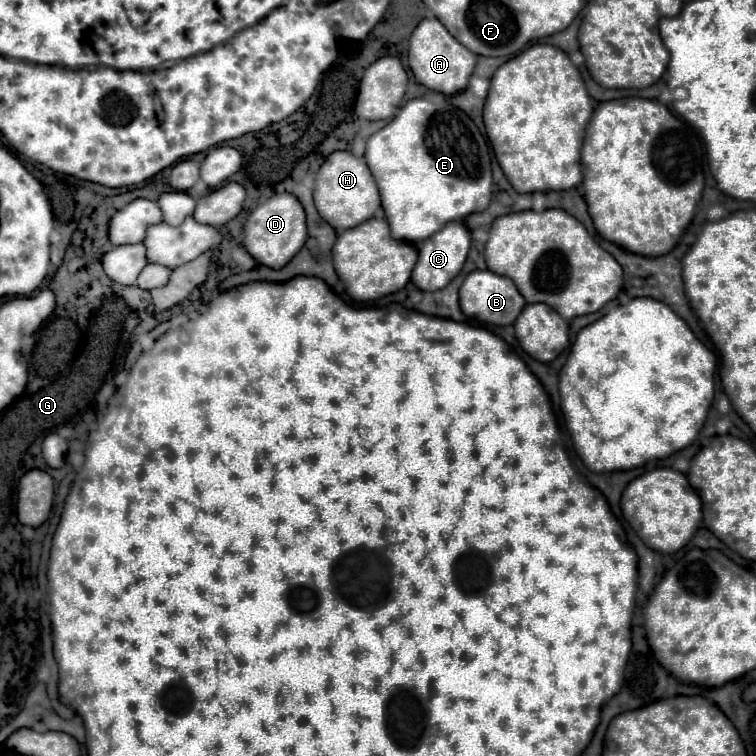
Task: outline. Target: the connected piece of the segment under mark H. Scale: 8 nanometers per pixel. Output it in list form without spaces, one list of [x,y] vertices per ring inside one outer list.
[[[332,152],[318,170],[316,188],[314,188],[314,204],[320,216],[334,230],[348,230],[364,220],[370,220],[380,208],[380,194],[368,166],[362,158],[356,158],[350,152]]]

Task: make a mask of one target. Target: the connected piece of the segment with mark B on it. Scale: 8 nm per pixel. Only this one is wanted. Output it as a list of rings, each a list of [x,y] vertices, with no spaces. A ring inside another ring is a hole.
[[[474,270],[466,276],[466,280],[460,286],[460,308],[468,318],[474,318],[484,324],[496,324],[496,326],[508,326],[514,324],[520,310],[526,306],[524,298],[516,290],[514,282],[506,276],[498,276],[490,270]]]

